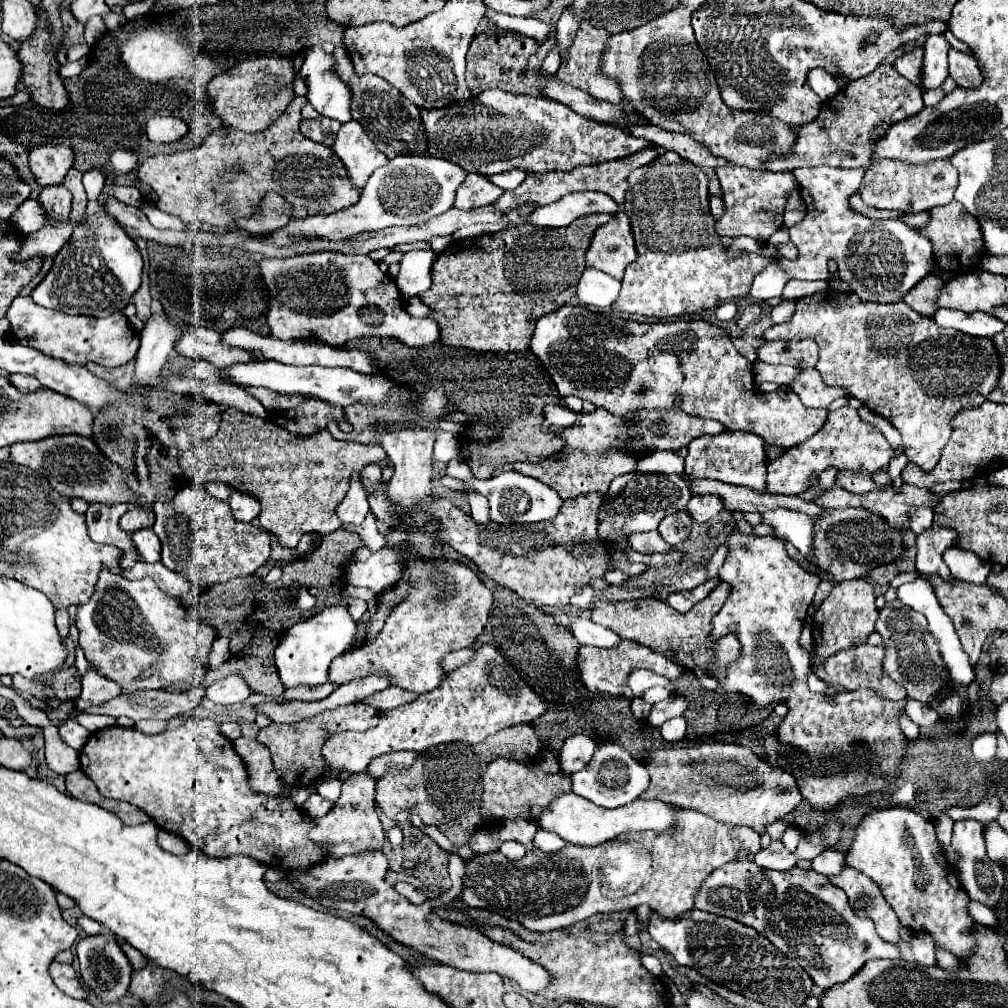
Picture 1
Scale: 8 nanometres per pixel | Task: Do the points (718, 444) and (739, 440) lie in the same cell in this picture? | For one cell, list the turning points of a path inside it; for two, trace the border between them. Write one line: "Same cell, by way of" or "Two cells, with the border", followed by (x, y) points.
Same cell, by way of (729, 443)

